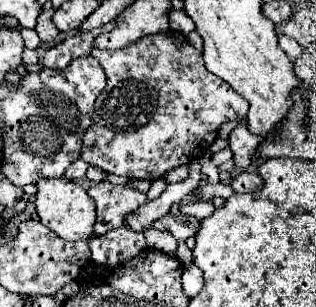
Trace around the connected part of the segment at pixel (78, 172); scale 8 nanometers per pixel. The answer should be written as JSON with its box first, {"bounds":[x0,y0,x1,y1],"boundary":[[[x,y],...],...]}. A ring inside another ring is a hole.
{"bounds":[64,160,88,182],"boundary":[[[76,160],[76,162],[72,162],[72,164],[66,168],[64,178],[66,178],[66,180],[72,180],[72,182],[78,182],[78,180],[84,178],[86,170],[88,170],[88,164],[86,164],[84,160]]]}

